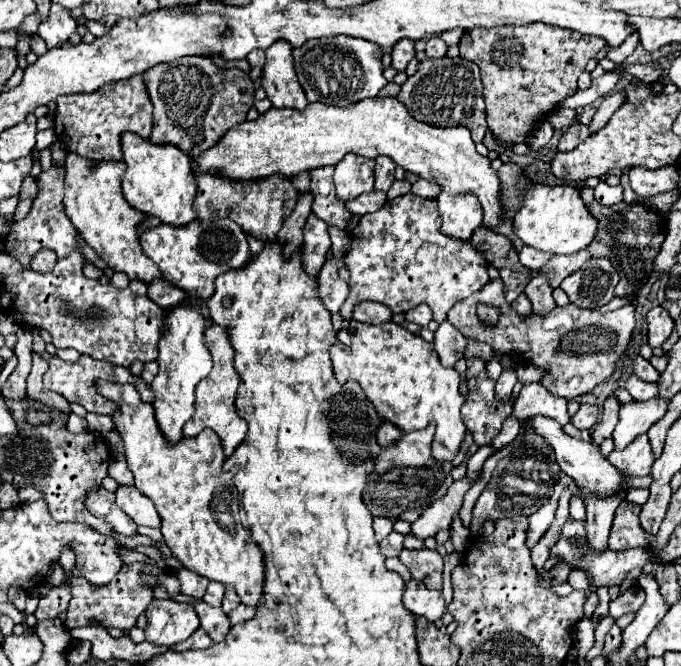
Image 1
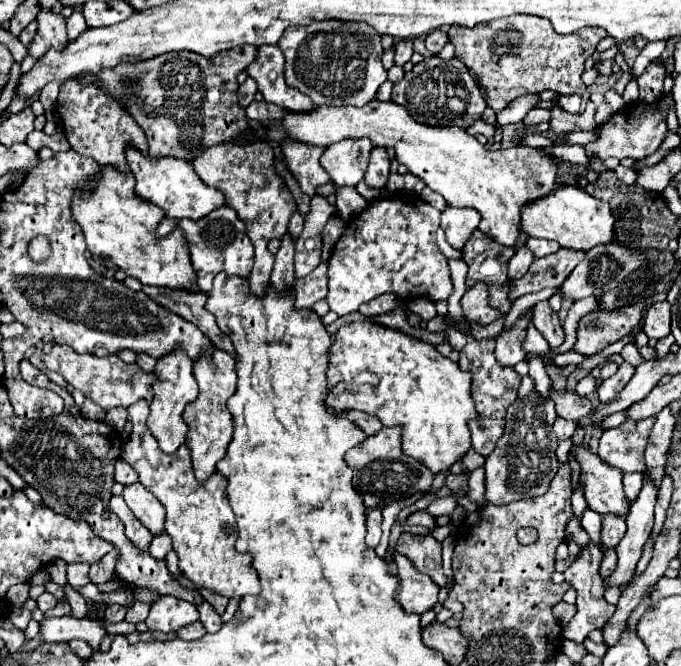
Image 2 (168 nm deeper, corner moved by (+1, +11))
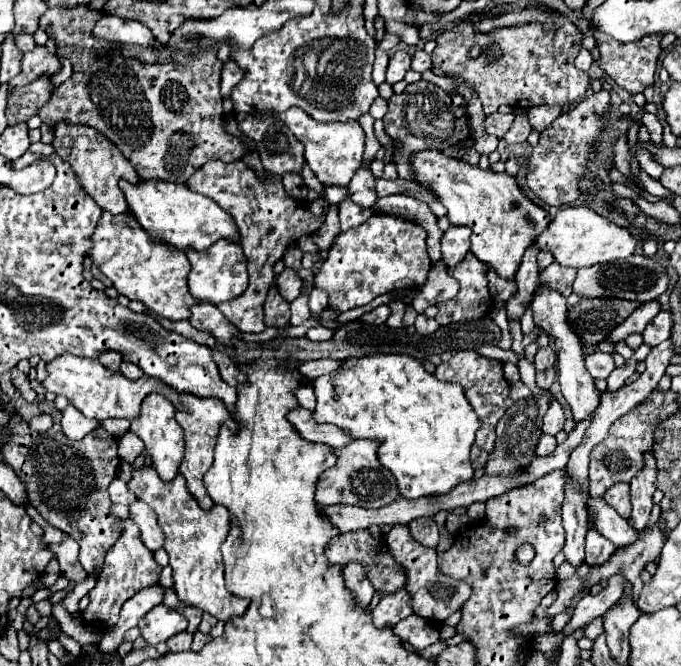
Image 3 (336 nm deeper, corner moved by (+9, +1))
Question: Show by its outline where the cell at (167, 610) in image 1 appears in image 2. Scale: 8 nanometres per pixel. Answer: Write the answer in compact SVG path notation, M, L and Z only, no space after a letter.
M162 595L152 607L150 615L146 619L146 625L150 631L178 631L188 623L194 623L198 619L198 609L192 603L180 601L170 595Z

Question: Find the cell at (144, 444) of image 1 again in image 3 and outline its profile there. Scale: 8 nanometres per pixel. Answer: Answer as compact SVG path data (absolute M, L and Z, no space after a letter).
M132 465L132 479L128 489L136 499L148 503L158 515L158 525L166 535L164 549L170 555L170 567L174 571L174 591L186 605L198 607L214 615L216 619L230 619L242 615L250 599L236 597L226 589L224 563L220 545L224 543L230 529L230 513L226 507L214 503L212 509L204 511L186 489L186 479L178 473L172 481L164 483L152 465Z

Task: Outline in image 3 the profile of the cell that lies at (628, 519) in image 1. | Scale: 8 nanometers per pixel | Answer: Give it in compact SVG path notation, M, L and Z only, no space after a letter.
M596 529L588 531L588 535L586 535L586 563L590 567L606 563L614 551L616 549L612 547L612 543L608 543L608 539L604 539Z

